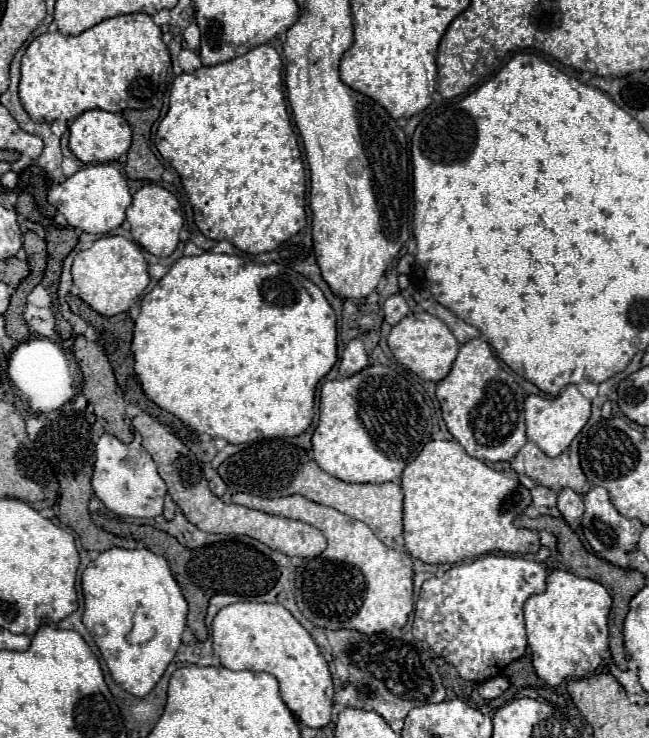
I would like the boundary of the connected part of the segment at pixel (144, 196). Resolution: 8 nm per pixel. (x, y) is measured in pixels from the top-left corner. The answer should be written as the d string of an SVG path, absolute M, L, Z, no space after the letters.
M152 183L142 185L134 193L134 201L126 211L126 219L132 225L132 237L148 253L152 253L156 257L168 257L178 247L178 235L180 235L180 229L184 225L184 219L180 213L178 199L170 191L166 191L164 187L152 185Z

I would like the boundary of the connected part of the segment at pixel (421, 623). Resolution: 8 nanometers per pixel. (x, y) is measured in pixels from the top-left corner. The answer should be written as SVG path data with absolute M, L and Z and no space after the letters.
M486 555L470 563L454 565L442 577L424 581L418 603L416 603L412 633L416 639L426 641L436 651L436 655L444 657L450 665L454 665L462 679L482 683L490 677L500 675L506 665L510 665L512 661L524 655L526 629L524 629L522 607L528 597L544 593L546 577L548 577L548 571L542 563L528 561L522 557Z

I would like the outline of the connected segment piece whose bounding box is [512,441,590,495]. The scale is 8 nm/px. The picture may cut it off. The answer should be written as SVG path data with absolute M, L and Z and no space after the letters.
M528 441L512 459L512 469L518 475L528 475L536 483L552 491L570 487L576 493L584 495L590 489L580 469L578 453L574 449L566 449L562 455L552 459L544 455L532 441Z

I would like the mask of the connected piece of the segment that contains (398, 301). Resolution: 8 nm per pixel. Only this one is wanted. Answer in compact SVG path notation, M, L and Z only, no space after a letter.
M396 293L396 295L392 295L392 297L388 297L388 299L384 301L382 311L384 311L386 321L388 321L390 325L396 325L404 315L408 315L408 305L406 305L404 297Z

